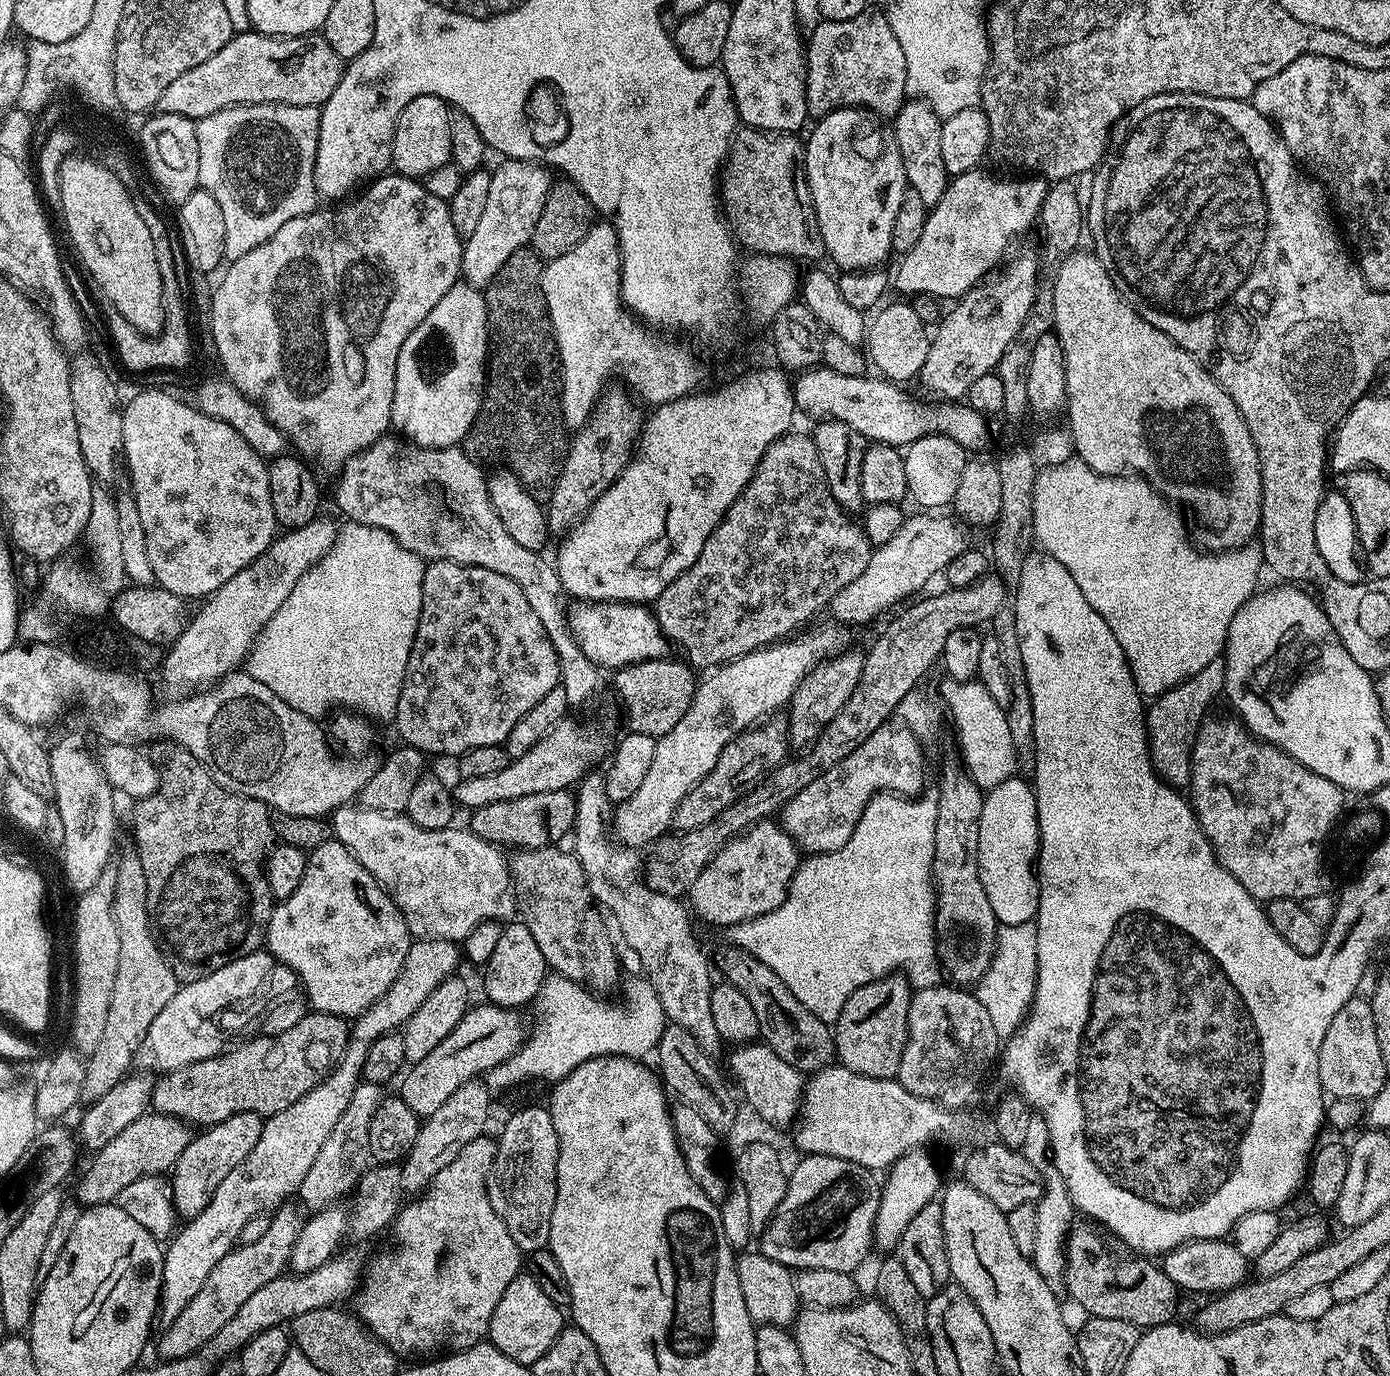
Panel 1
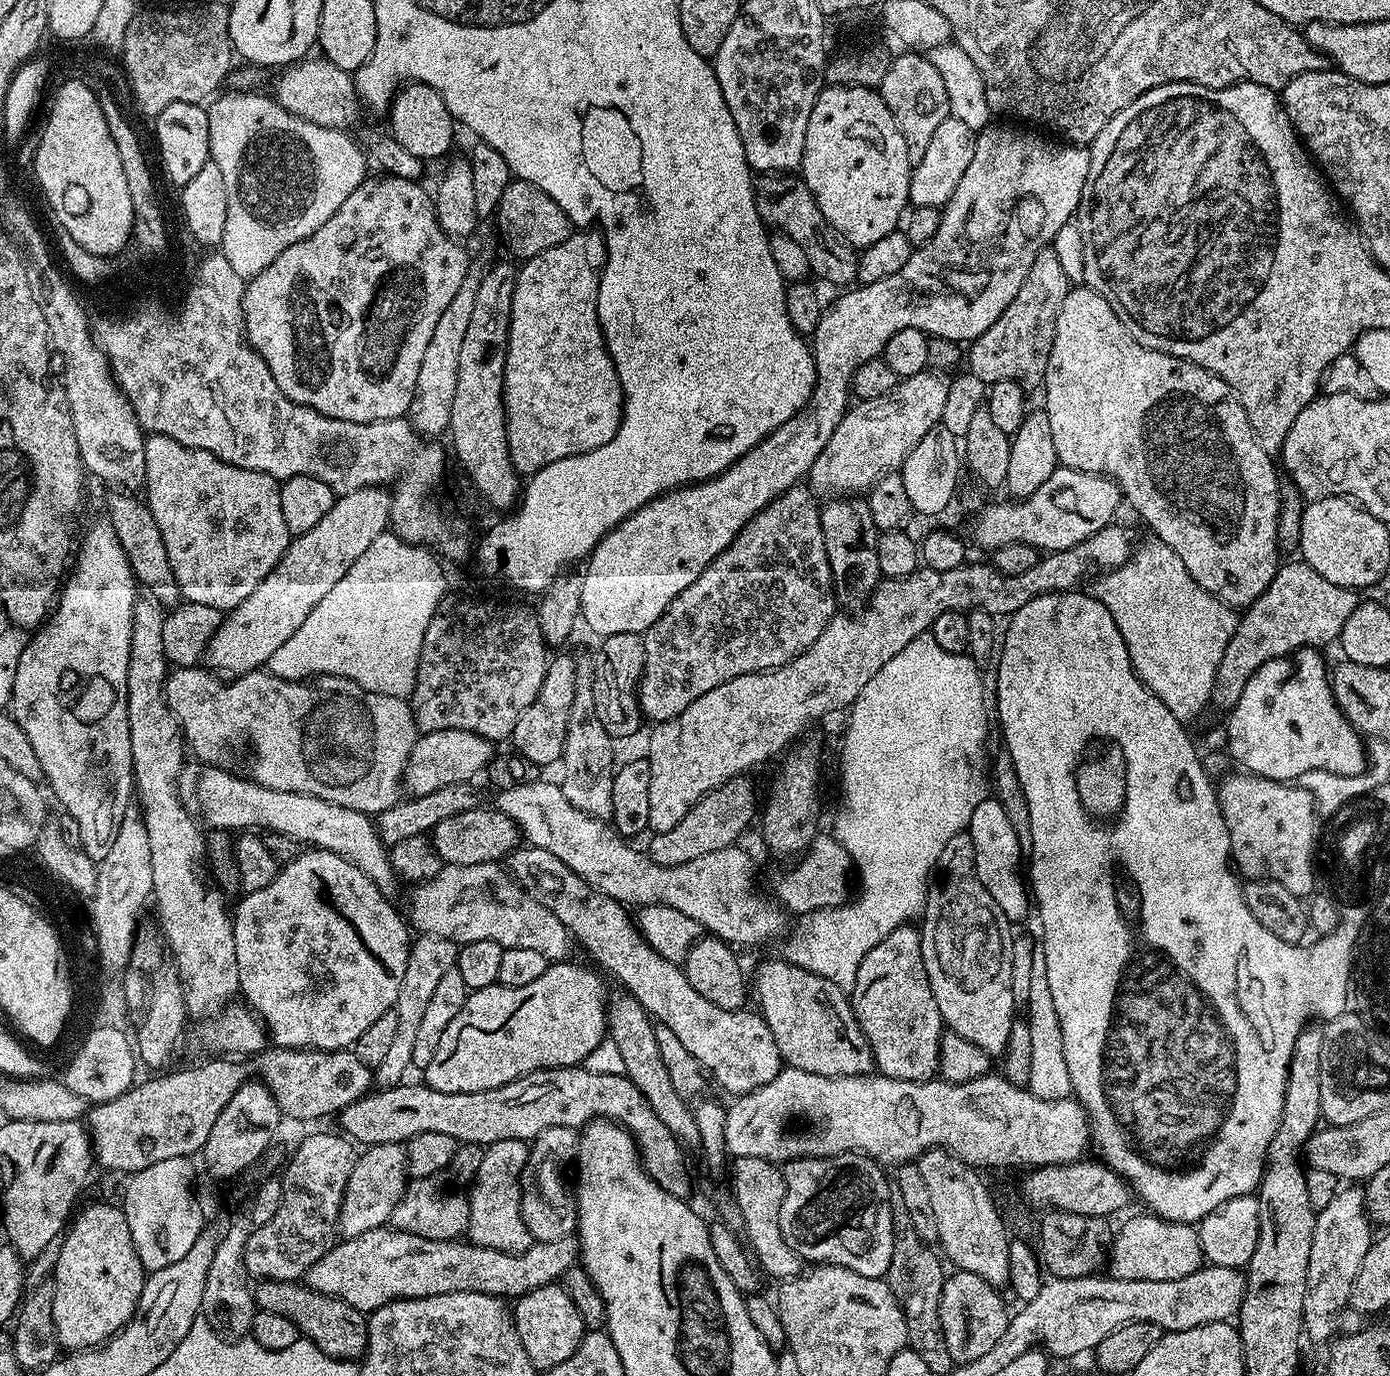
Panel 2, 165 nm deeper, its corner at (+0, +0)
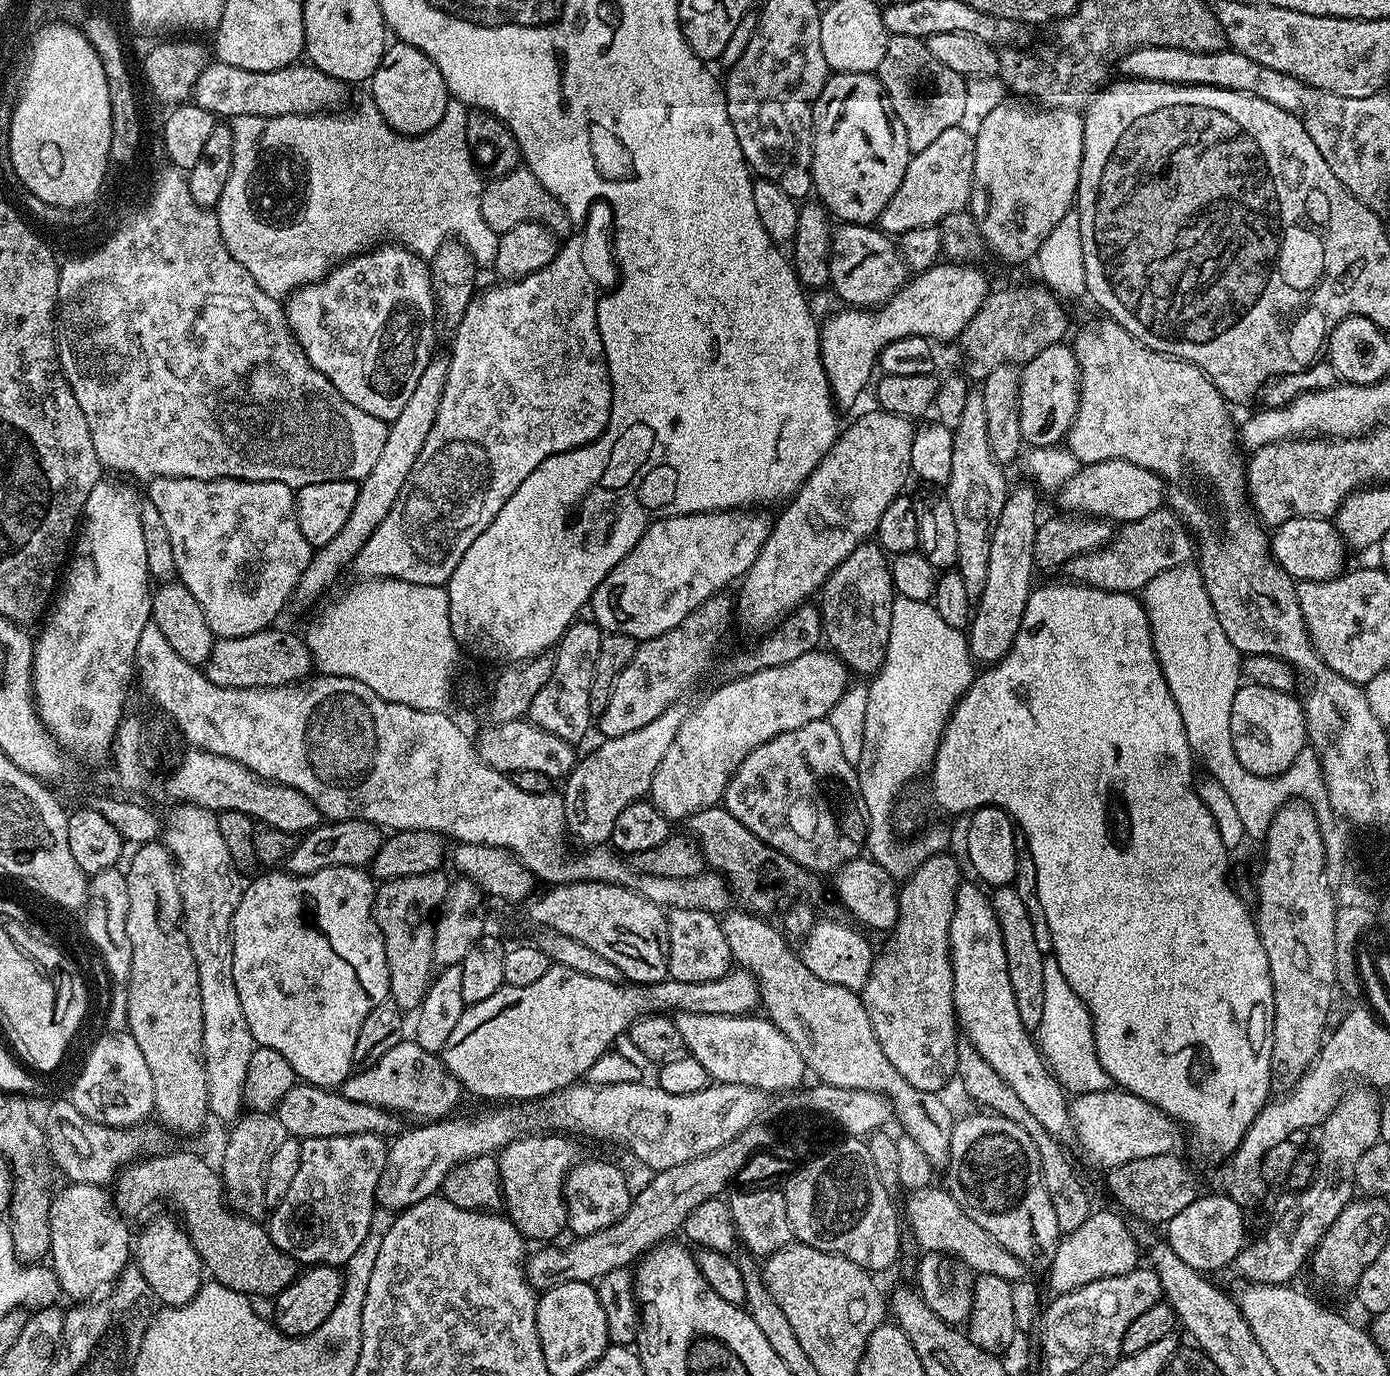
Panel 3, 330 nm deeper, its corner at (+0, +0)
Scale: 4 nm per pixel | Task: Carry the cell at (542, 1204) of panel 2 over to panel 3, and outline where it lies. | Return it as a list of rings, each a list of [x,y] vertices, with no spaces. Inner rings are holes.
[[[583,1160],[573,1164],[564,1179],[564,1205],[568,1211],[566,1228],[576,1238],[609,1228],[622,1219],[634,1195],[633,1189],[628,1189],[628,1180],[618,1165],[608,1160]]]

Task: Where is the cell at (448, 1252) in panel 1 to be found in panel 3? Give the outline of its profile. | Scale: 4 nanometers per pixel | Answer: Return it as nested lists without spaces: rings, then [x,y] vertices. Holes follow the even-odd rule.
[[[552,1134],[556,1136],[527,1136],[521,1135],[498,1153],[500,1162],[500,1191],[502,1204],[506,1209],[506,1215],[512,1224],[525,1238],[525,1241],[540,1240],[536,1242],[552,1242],[556,1235],[565,1231],[568,1223],[568,1211],[564,1205],[564,1179],[572,1165],[577,1163],[576,1144],[564,1134]]]

